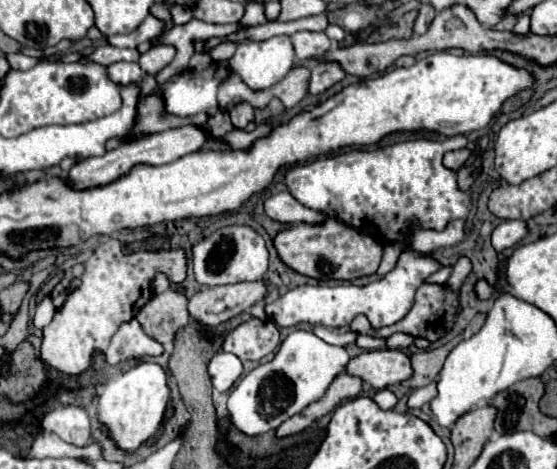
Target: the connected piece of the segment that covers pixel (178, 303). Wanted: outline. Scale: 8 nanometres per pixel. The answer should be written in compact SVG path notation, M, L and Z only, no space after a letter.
M169 289L157 297L153 297L139 313L137 321L141 329L163 345L173 343L179 329L187 327L187 299L179 289Z

